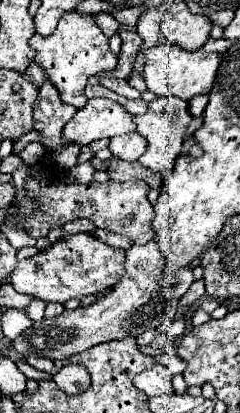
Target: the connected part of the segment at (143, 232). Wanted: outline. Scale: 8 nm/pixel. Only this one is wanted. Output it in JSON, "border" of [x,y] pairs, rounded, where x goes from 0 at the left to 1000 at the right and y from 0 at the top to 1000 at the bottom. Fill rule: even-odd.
{"border":[[[117,431],[108,465],[125,479],[158,489],[167,513],[150,513],[133,528],[92,533],[92,552],[117,557],[142,576],[175,576],[200,567],[217,547],[267,547],[275,538],[308,528],[375,528],[392,547],[442,552],[492,567],[517,567],[550,576],[550,591],[608,591],[642,576],[633,557],[633,528],[642,508],[617,489],[617,460],[608,441],[542,436],[542,441],[375,441],[375,446],[267,446],[267,441],[217,441],[208,450],[175,450],[150,431]]]}

